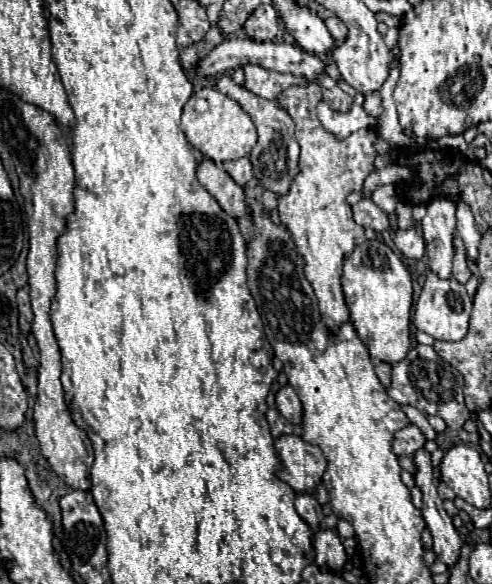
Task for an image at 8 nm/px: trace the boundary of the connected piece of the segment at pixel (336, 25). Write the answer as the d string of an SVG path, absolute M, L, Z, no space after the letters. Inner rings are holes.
M330 17L330 19L326 19L326 27L328 27L328 31L332 33L336 45L344 43L344 39L346 39L346 35L348 35L348 29L346 29L346 25L344 25L338 17Z

